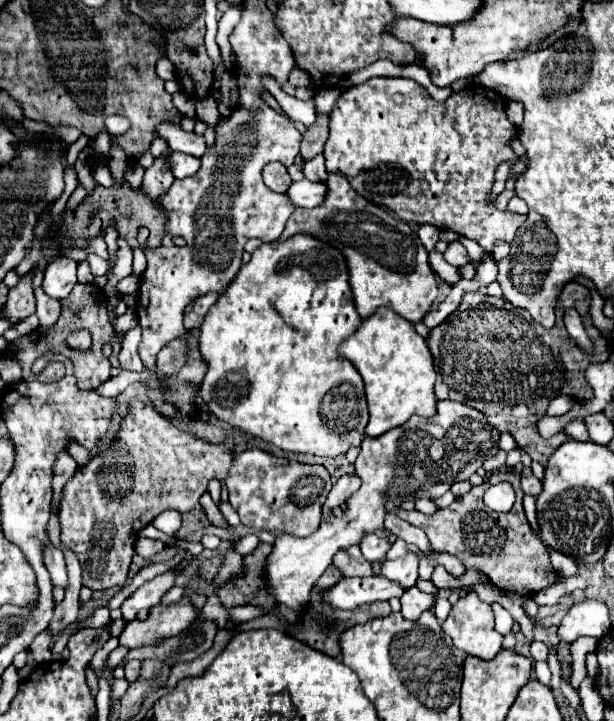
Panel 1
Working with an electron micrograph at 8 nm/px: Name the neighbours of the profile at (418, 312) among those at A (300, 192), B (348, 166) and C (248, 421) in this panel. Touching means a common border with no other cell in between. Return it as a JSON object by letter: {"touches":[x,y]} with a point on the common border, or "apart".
{"A":{"touches":[320,203]},"B":{"touches":[369,200]},"C":{"touches":[345,259]}}

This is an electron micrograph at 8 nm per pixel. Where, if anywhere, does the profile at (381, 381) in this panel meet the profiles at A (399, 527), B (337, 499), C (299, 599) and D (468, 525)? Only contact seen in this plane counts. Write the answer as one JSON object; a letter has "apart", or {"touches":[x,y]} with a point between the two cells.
{"A":"apart","B":"apart","C":{"touches":[406,422]},"D":"apart"}

